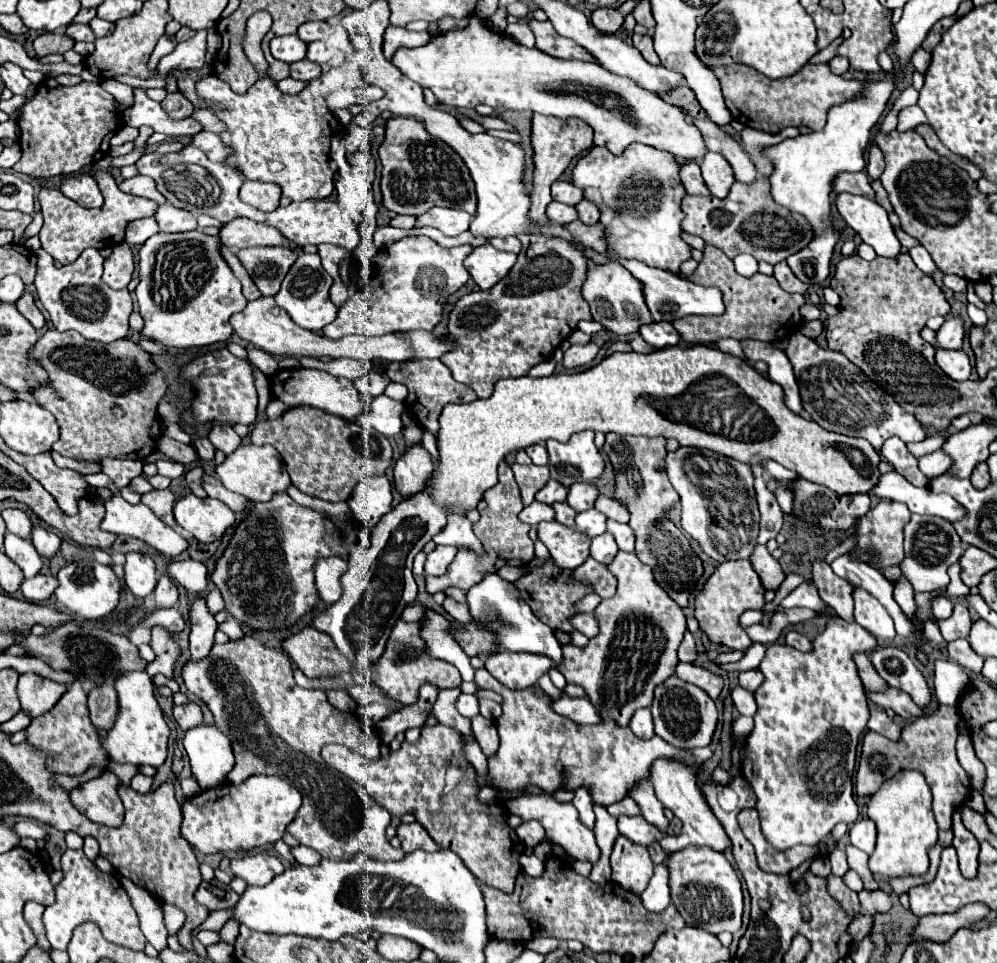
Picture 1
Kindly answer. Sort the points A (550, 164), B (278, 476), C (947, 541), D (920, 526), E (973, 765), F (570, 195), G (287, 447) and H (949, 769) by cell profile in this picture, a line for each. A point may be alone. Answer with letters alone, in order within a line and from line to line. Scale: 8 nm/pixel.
A
B
C D
E
F
G
H

